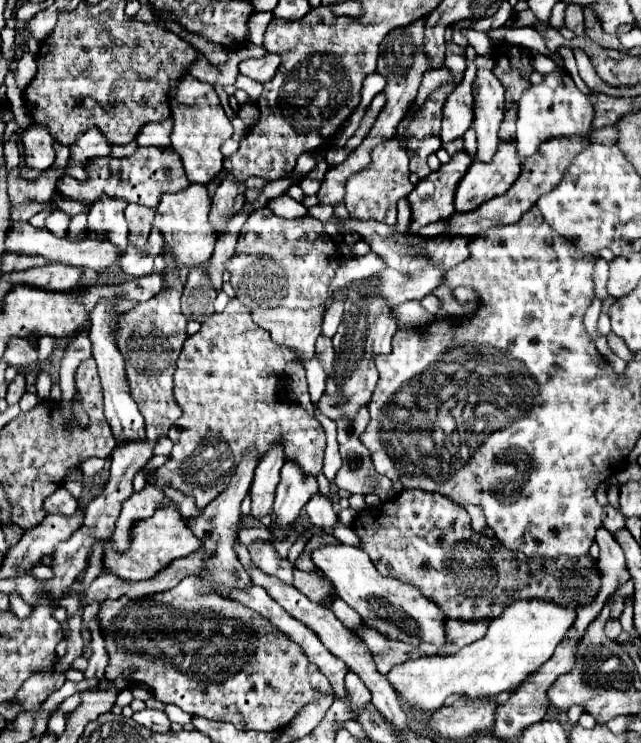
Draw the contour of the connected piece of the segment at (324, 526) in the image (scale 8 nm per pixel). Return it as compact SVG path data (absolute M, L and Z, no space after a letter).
M316 495L312 497L308 503L306 503L306 513L310 517L310 523L314 527L318 527L320 531L332 535L334 533L334 523L336 523L336 513L332 509L332 503L322 497L322 495Z

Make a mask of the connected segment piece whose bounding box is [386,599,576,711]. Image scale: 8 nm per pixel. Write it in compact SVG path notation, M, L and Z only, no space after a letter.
M542 599L514 601L500 617L490 621L488 633L482 639L466 645L456 655L410 659L394 665L392 671L386 673L386 679L412 711L438 711L452 695L470 699L496 695L520 685L528 673L548 661L570 629L574 617L576 613L572 609L562 609Z

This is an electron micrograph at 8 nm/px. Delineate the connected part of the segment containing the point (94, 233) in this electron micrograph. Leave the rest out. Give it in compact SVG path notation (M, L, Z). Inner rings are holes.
M98 199L88 213L88 237L110 243L118 249L118 259L128 249L128 225L124 219L126 203L122 199Z

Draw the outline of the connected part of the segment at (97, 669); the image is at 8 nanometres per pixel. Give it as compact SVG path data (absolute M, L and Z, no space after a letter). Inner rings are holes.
M94 619L90 623L90 631L92 631L92 657L88 659L88 669L84 671L84 677L86 679L92 679L92 677L102 677L104 675L104 667L108 665L108 653L104 649L104 639L100 639L102 635L98 633L98 621Z

